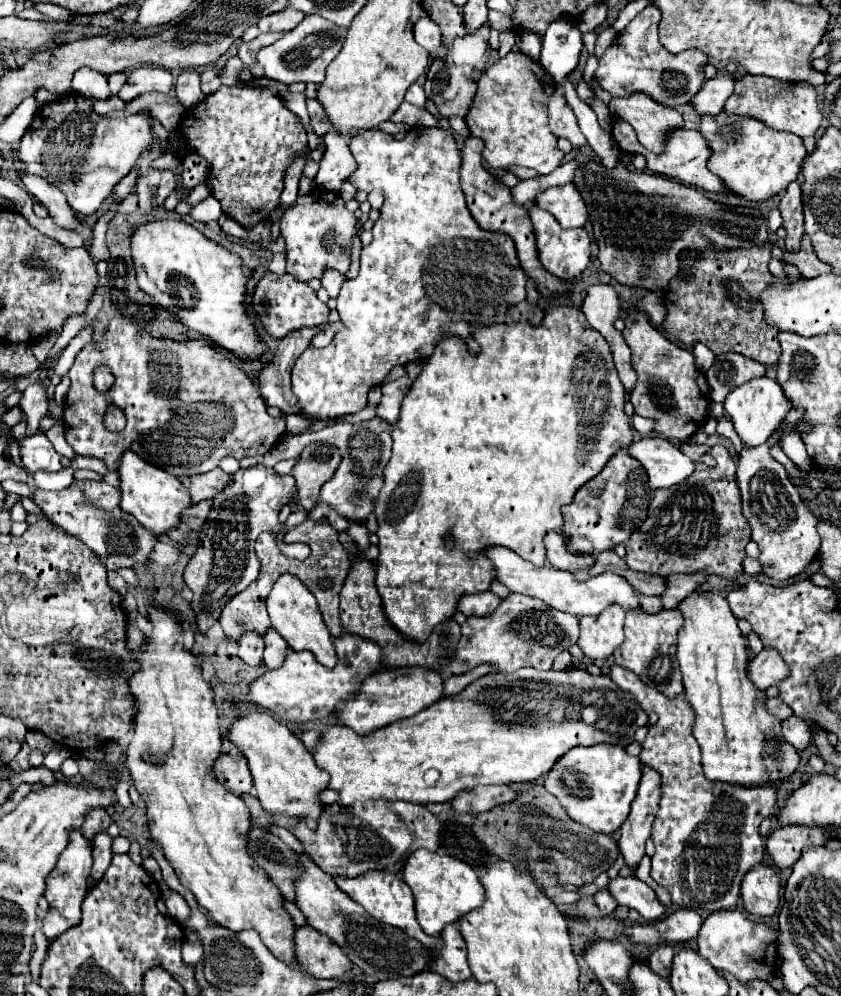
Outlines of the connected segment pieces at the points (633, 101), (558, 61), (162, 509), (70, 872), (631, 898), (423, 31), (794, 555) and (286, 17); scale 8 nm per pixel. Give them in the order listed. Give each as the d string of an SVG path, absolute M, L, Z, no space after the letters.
M645 93L611 97L609 109L613 115L631 123L637 131L641 145L645 145L653 153L661 153L663 139L669 133L669 129L683 127L683 117L677 109L661 105Z
M559 17L549 23L543 35L539 61L545 67L545 71L559 83L577 67L581 47L583 41L577 23L569 17Z
M129 449L121 455L121 461L117 465L117 473L121 479L121 509L129 515L133 515L145 529L153 531L155 535L165 533L171 527L179 525L179 515L185 507L191 505L187 487L181 485L181 481L163 469L157 469L155 465L149 465L143 461L137 453L131 453Z
M73 829L69 835L69 845L59 855L55 869L47 877L47 889L43 893L45 899L49 901L49 913L43 919L43 933L47 935L49 941L57 937L57 933L63 933L65 929L81 921L81 903L85 899L89 885L89 869L91 869L91 841L83 835L81 829Z
M615 877L609 881L607 891L619 905L637 909L643 919L657 919L665 913L665 907L659 903L655 891L637 877Z
M423 15L421 21L417 21L413 31L415 31L417 43L421 47L425 47L429 53L433 53L441 47L441 29L439 29L439 25L433 25L427 15Z
M778 428L765 445L749 447L743 445L737 459L737 483L743 497L743 513L751 525L751 537L757 541L765 575L773 579L789 579L805 571L805 567L815 559L821 539L817 535L817 519L803 505L799 491L789 481L787 469L769 455L769 447L776 444L783 429Z
M283 9L279 13L271 13L271 15L265 15L261 21L259 21L259 29L265 33L265 31L289 31L293 27L297 27L297 23L303 19L305 15L301 11L295 11L295 9Z

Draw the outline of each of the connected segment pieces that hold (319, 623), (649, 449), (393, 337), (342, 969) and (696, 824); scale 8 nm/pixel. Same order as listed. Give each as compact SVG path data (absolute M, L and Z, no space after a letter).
M291 573L279 575L279 579L273 585L273 591L267 597L267 611L271 617L271 625L281 633L281 637L285 637L285 641L291 649L311 651L317 657L317 661L329 669L335 665L337 655L333 649L329 629L327 629L327 625L321 617L321 611L317 607L317 601L315 601L313 593L295 575L291 575Z
M645 437L631 443L627 451L645 467L651 489L677 485L693 473L693 461L667 437Z
M413 127L411 131L405 133L403 139L395 139L387 133L381 133L379 129L371 129L365 131L357 137L353 137L349 141L349 149L357 161L357 169L355 173L349 177L349 183L357 189L363 191L381 191L385 195L385 203L381 207L381 217L375 221L373 225L373 241L363 247L361 251L361 273L355 279L349 279L343 287L341 293L337 297L337 311L341 313L341 321L345 325L345 331L337 331L333 341L323 347L323 349L307 349L295 363L293 367L293 393L301 405L301 417L313 421L313 419L333 419L333 417L343 417L349 413L357 413L365 407L367 403L367 391L377 385L391 367L395 365L407 365L411 361L425 361L425 357L429 357L429 353L433 353L433 345L437 343L437 335L439 333L453 333L453 335L461 335L461 339L469 341L469 349L473 349L477 353L477 343L471 339L471 327L475 325L493 325L493 323L503 323L505 321L505 311L507 307L519 303L525 299L525 271L519 265L517 253L515 253L515 245L513 241L509 241L509 237L499 235L499 233L489 233L483 231L471 217L467 205L465 205L465 195L459 187L459 165L461 165L461 157L459 157L459 149L455 145L455 139L451 135L451 131L445 129L437 129L437 127Z
M309 925L295 931L295 957L299 967L313 977L341 979L353 969L341 947Z
M613 665L609 671L609 677L615 685L619 685L623 691L631 693L643 711L653 711L659 715L659 721L649 727L647 739L643 741L641 751L641 763L657 769L663 777L663 799L659 803L659 813L653 823L651 837L655 841L655 855L651 865L651 877L669 891L671 903L679 907L691 907L695 911L721 911L731 909L741 899L741 881L745 873L759 863L765 857L765 841L759 835L759 823L763 819L777 815L777 781L769 781L765 785L731 785L721 781L709 781L703 775L701 769L701 755L697 741L693 737L693 725L695 725L695 711L689 707L683 695L679 697L665 697L657 689L649 689L635 673L629 669L623 669L619 665Z

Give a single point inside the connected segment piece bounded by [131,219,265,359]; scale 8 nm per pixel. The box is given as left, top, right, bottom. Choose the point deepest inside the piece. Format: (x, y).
(202, 284)

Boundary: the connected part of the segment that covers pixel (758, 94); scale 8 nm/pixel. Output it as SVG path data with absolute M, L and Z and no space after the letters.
M749 73L737 79L735 93L729 97L729 101L725 101L725 111L761 119L763 123L767 123L777 131L789 131L799 137L815 137L823 121L823 115L817 103L817 93L813 87L783 83L773 77L749 75Z

